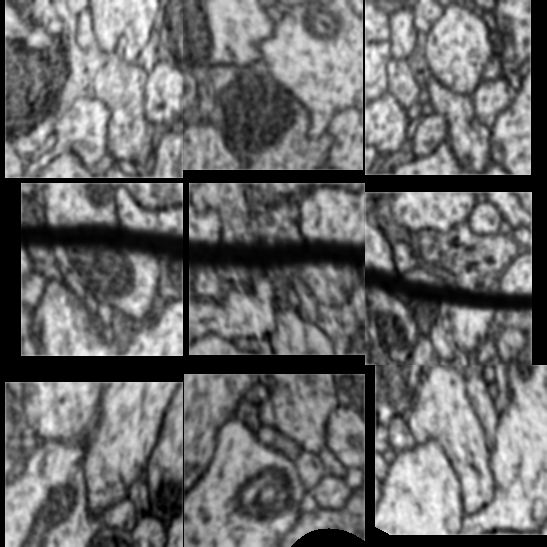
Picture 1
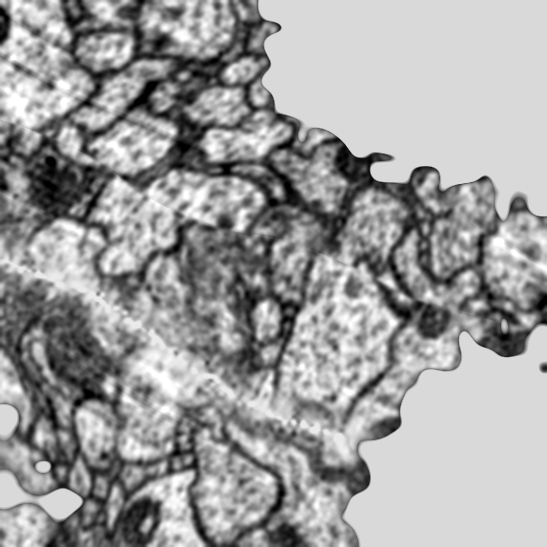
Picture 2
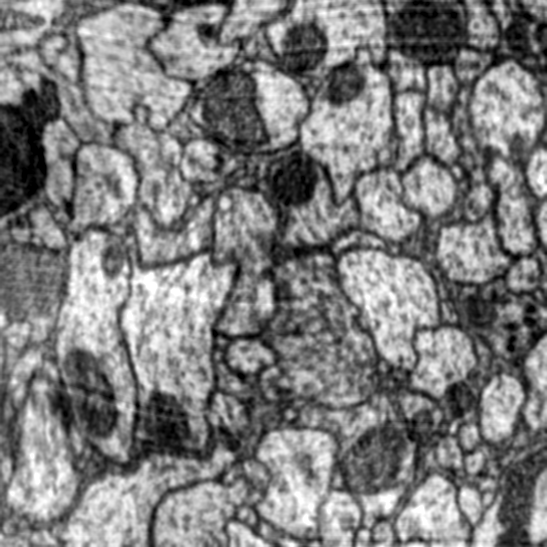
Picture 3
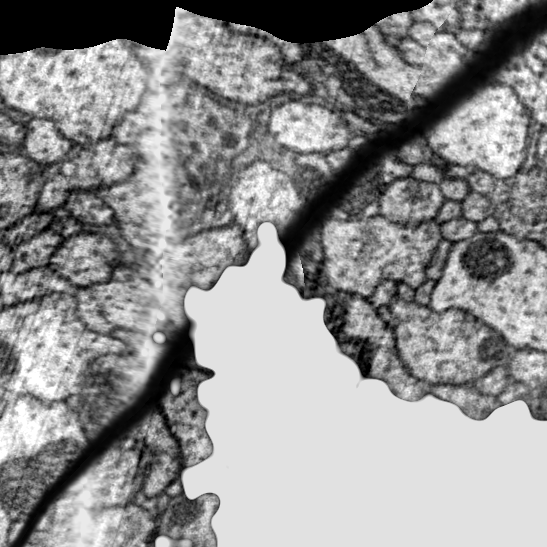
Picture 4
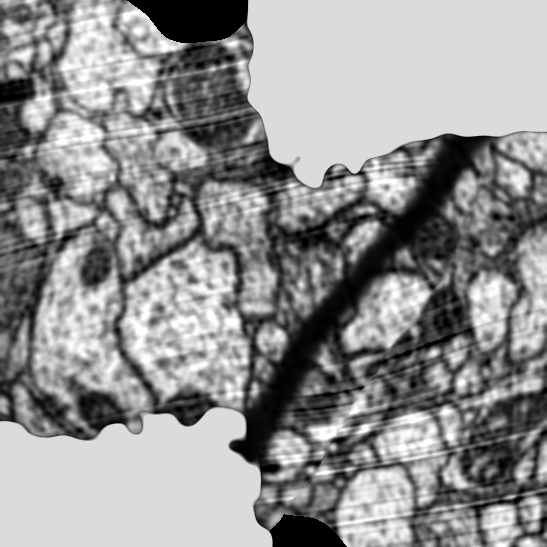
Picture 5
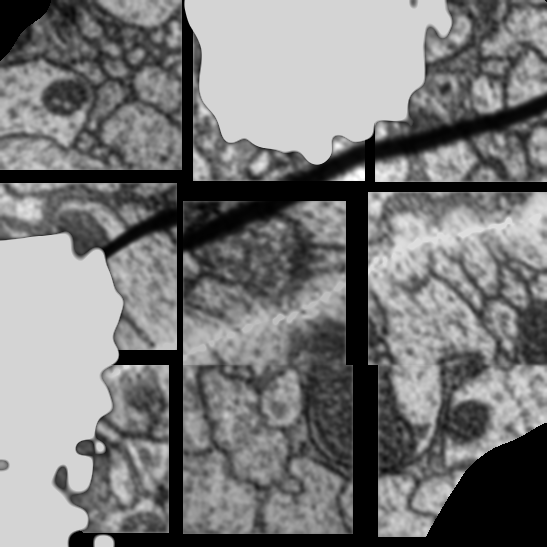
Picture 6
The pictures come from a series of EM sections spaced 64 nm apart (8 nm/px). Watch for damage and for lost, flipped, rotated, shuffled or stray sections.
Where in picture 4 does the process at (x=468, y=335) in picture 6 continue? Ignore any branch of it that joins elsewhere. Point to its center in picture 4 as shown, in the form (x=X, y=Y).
(x=38, y=348)

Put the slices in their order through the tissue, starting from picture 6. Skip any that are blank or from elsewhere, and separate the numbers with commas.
6, 5, 2, 3, 4, 1

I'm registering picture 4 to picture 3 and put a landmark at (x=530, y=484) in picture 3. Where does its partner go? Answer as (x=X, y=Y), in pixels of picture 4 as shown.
(x=387, y=92)

